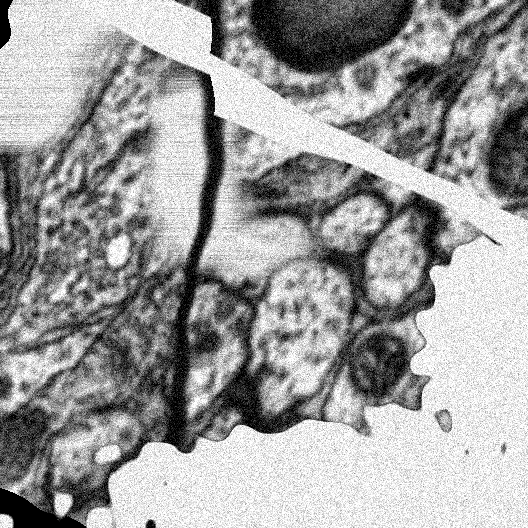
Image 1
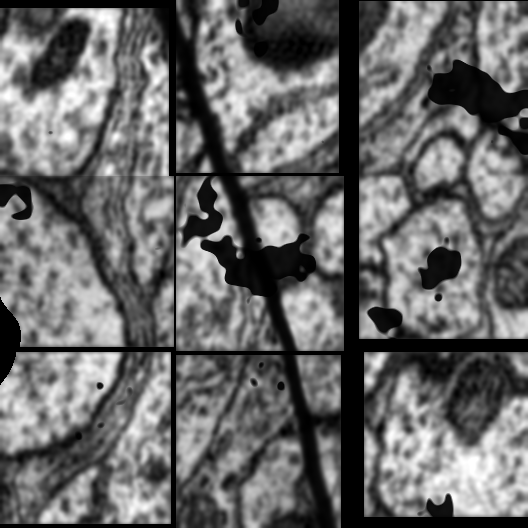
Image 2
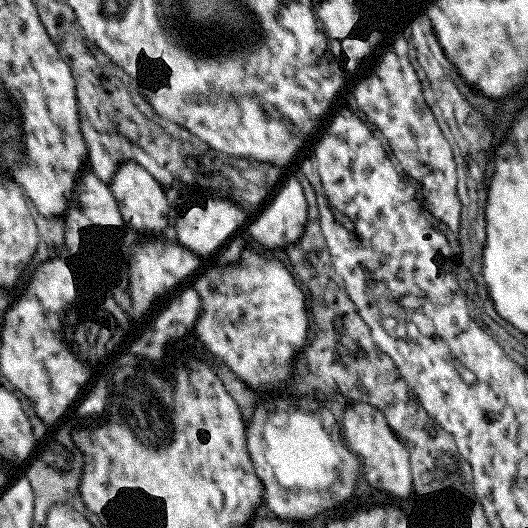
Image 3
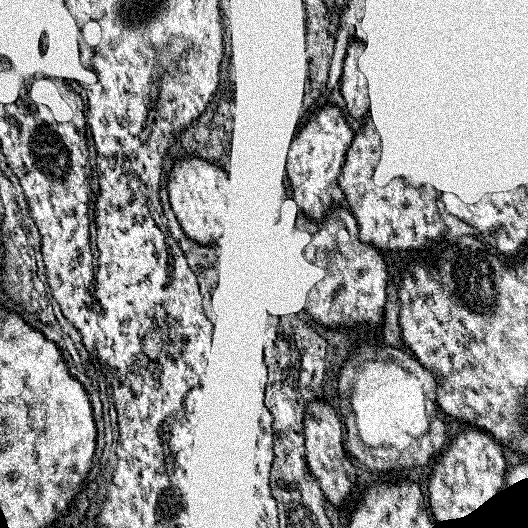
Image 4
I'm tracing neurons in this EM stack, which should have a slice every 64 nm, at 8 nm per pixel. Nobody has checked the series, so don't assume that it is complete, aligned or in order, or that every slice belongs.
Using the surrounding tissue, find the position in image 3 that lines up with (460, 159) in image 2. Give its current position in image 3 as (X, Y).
(120, 198)

